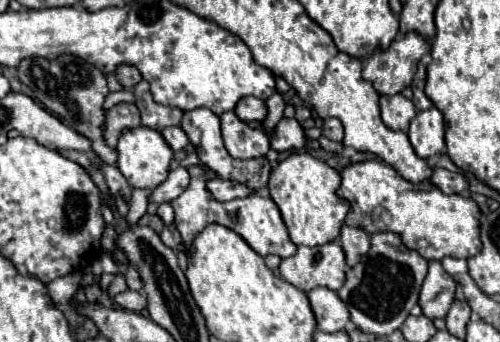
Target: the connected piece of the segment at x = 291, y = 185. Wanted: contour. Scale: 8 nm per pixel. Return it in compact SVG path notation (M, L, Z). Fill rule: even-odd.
M294 152L282 160L270 174L268 190L282 212L290 240L296 246L320 246L338 238L344 218L350 212L350 202L338 196L340 174L326 162L312 158L306 152Z

